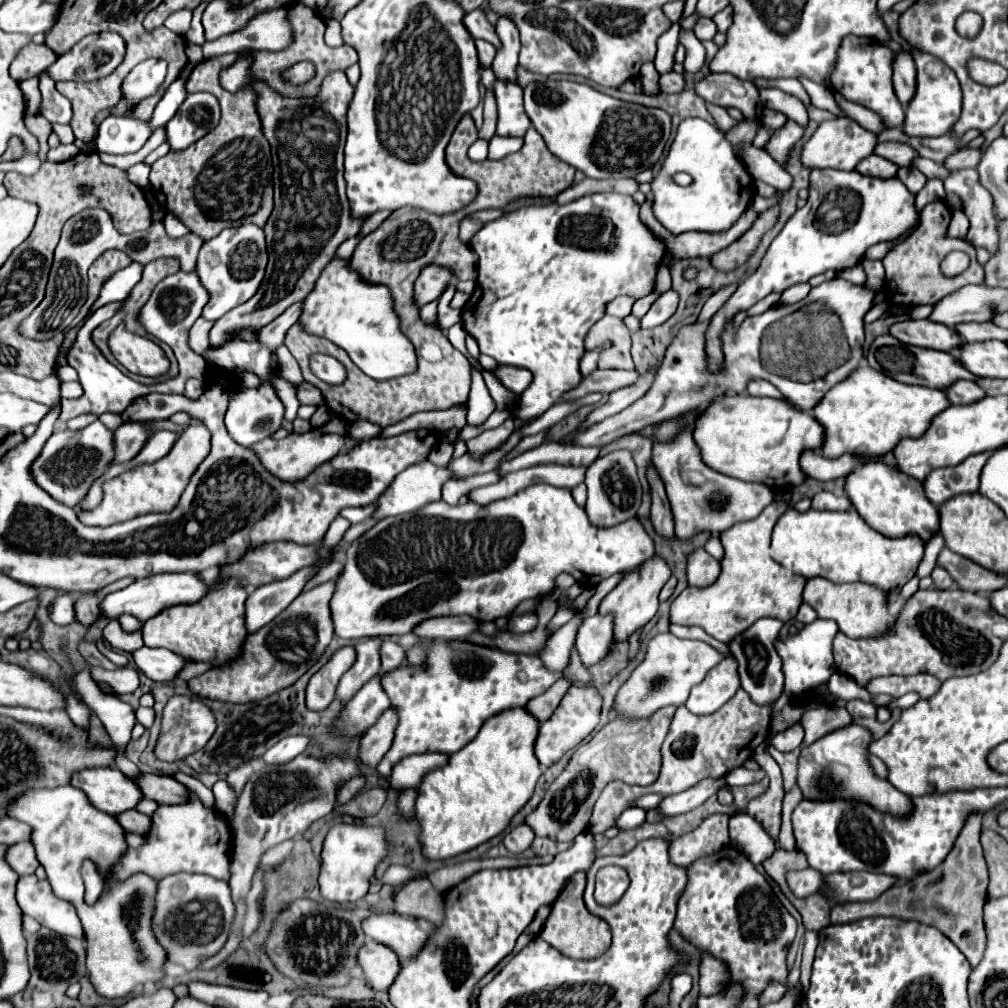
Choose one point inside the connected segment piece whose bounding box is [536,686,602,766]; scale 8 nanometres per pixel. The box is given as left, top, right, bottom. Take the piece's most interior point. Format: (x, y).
(579, 712)

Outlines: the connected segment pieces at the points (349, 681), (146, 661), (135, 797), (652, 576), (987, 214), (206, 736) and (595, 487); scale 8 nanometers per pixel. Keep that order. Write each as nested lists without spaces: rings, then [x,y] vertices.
[[[368,638],[356,644],[358,658],[354,666],[342,676],[338,692],[336,692],[340,700],[348,702],[352,694],[356,694],[356,690],[360,690],[360,686],[368,678],[372,678],[372,674],[380,672],[380,646],[382,646],[380,638]]]
[[[142,646],[132,656],[134,656],[140,672],[144,672],[150,680],[156,680],[156,682],[176,680],[178,672],[186,664],[190,664],[186,658],[182,658],[180,654],[174,654],[172,650],[166,650],[166,648]]]
[[[86,768],[72,774],[70,784],[82,790],[96,810],[106,814],[120,814],[132,810],[142,794],[136,784],[118,768]]]
[[[654,554],[650,560],[644,560],[638,570],[630,570],[628,574],[624,572],[622,580],[618,582],[618,586],[614,590],[610,590],[604,600],[600,602],[598,606],[598,612],[600,614],[608,614],[608,612],[614,612],[616,618],[614,618],[614,636],[618,642],[622,640],[628,640],[628,636],[644,626],[646,622],[650,622],[658,610],[658,594],[662,590],[662,586],[666,584],[666,580],[672,576],[672,570],[670,566],[664,562],[664,558],[660,558],[658,554]]]
[[[974,168],[950,170],[944,180],[944,190],[954,192],[964,202],[964,214],[970,220],[966,240],[976,248],[986,248],[990,254],[998,250],[998,224],[992,214],[992,198],[984,192]]]
[[[176,694],[168,700],[168,704],[162,710],[162,726],[160,726],[158,742],[154,746],[154,754],[158,760],[164,762],[180,762],[186,756],[202,750],[214,732],[216,732],[214,712],[196,698]]]
[[[614,450],[604,456],[598,456],[588,466],[584,484],[588,486],[586,514],[594,526],[600,526],[600,528],[614,526],[636,516],[640,508],[640,498],[642,498],[642,486],[636,474],[636,464],[628,450]]]

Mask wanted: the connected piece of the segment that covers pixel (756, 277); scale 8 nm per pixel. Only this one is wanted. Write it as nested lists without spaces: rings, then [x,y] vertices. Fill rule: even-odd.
[[[814,170],[810,174],[808,192],[810,196],[806,206],[796,210],[782,232],[772,240],[758,270],[748,280],[744,280],[730,296],[730,300],[714,314],[708,328],[706,346],[710,370],[720,370],[720,332],[738,310],[748,310],[770,292],[784,292],[786,288],[798,282],[808,282],[812,276],[826,270],[840,272],[856,266],[862,262],[866,248],[880,242],[892,242],[918,224],[918,212],[914,204],[916,196],[898,180],[898,176],[872,178],[862,176],[856,170]],[[854,194],[858,196],[858,200],[852,200]],[[844,196],[848,198],[844,200]]]

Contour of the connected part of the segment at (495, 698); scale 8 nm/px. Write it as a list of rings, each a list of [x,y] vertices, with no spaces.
[[[432,640],[424,666],[400,666],[384,674],[384,690],[392,706],[398,708],[400,722],[394,744],[380,760],[378,772],[390,776],[398,760],[410,754],[458,752],[478,734],[484,720],[502,710],[526,706],[560,678],[562,672],[550,672],[540,658],[500,654],[500,650],[484,650],[484,646],[472,646],[464,640]]]

